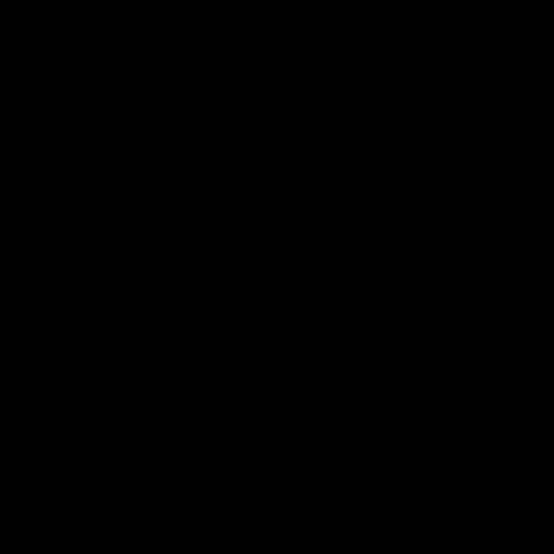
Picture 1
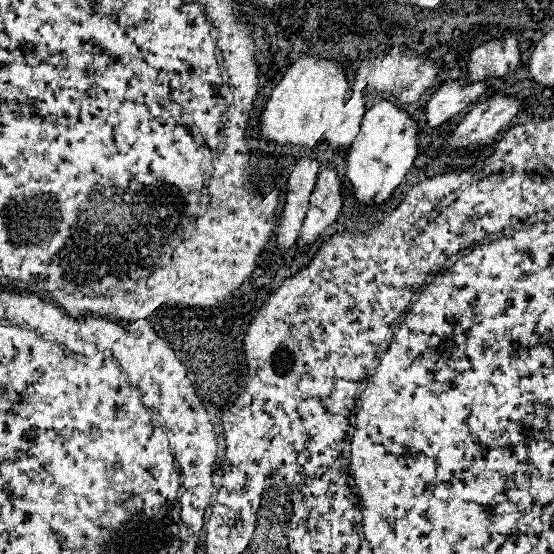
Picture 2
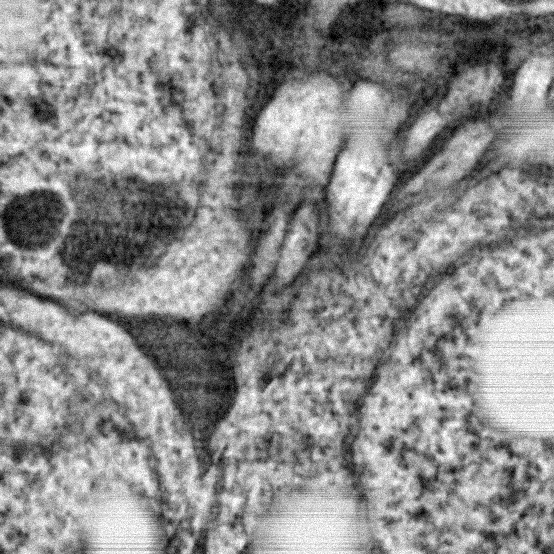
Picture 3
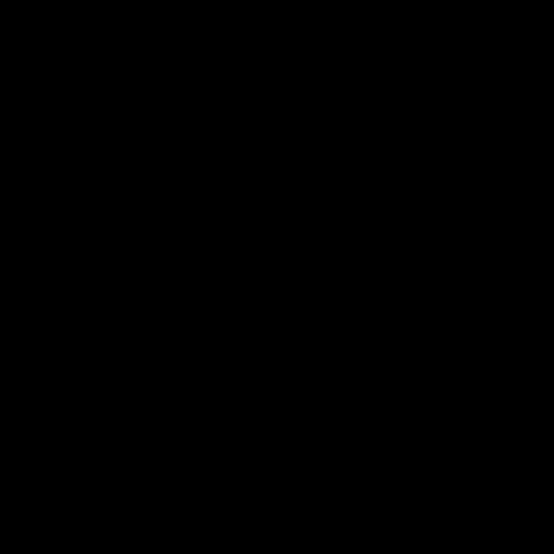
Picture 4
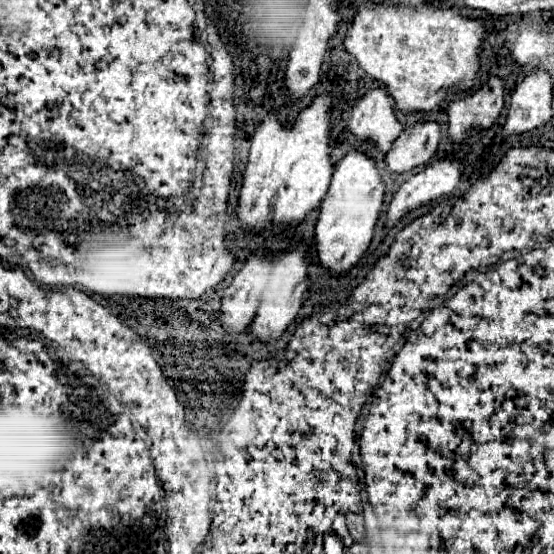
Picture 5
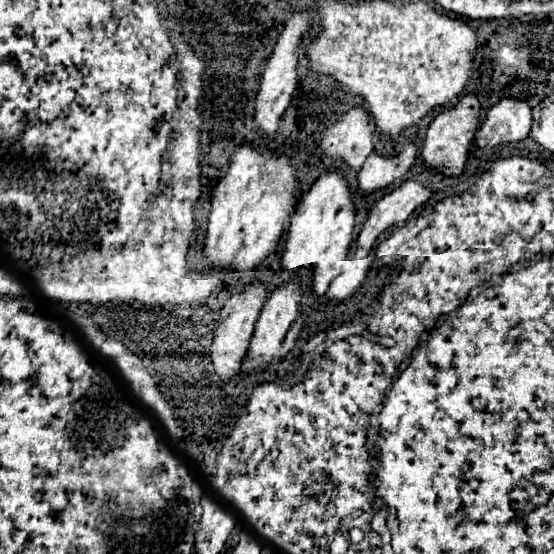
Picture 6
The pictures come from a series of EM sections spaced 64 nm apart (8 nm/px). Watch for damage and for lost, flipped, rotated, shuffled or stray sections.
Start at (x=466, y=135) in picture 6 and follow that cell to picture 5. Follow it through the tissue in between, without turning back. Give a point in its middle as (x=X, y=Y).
(x=479, y=110)

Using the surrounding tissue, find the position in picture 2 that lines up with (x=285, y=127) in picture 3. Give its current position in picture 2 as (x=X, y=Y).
(x=284, y=127)

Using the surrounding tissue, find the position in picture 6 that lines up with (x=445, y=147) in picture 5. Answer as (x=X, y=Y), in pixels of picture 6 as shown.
(x=426, y=152)

